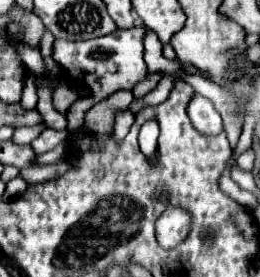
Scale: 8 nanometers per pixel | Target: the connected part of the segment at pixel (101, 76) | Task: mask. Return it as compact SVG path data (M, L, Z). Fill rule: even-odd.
M139 21L131 29L117 29L109 35L89 39L89 41L55 41L53 59L61 65L63 71L69 73L75 85L89 85L93 91L95 101L105 101L119 89L131 89L137 81L147 75L147 67L143 61L143 39L145 39L145 25Z

